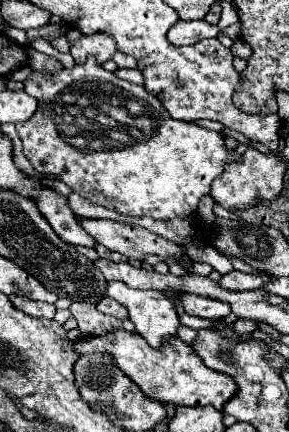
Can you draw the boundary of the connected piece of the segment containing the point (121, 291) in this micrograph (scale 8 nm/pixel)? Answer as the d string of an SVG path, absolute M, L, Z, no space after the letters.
M109 282L107 296L115 298L129 310L129 320L133 322L137 334L141 334L151 346L159 348L167 338L177 336L181 322L163 292L133 290L123 282Z

